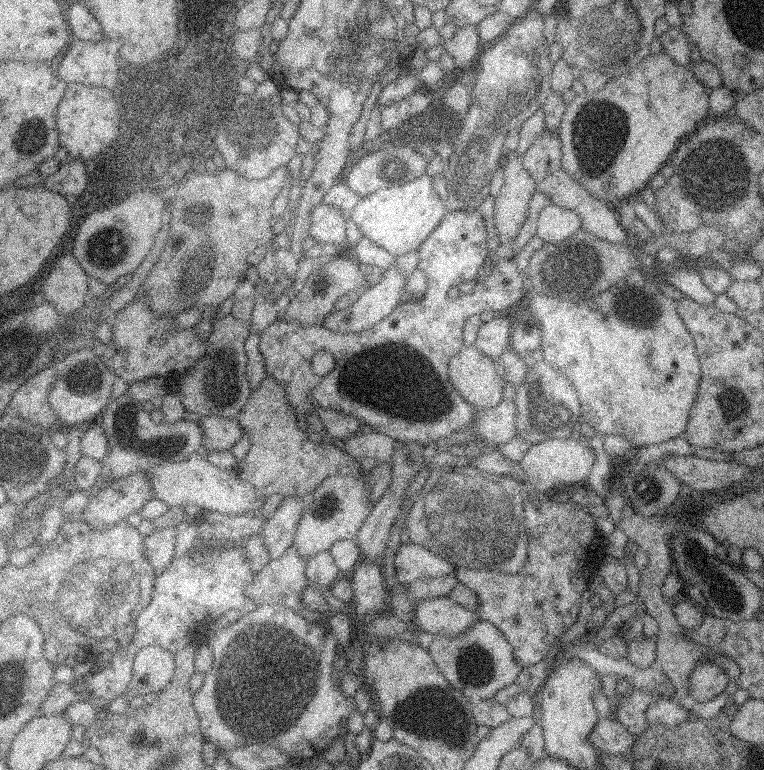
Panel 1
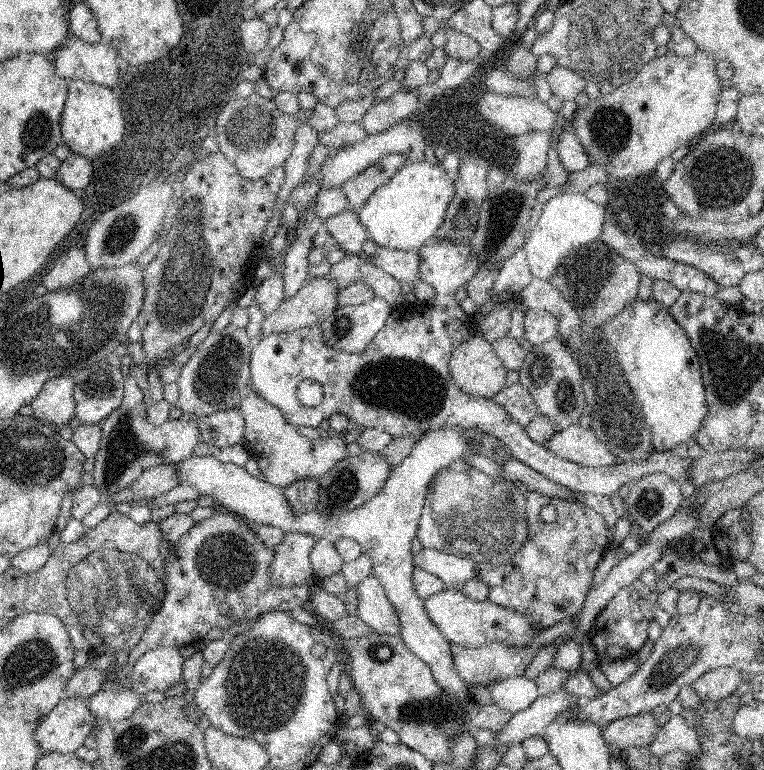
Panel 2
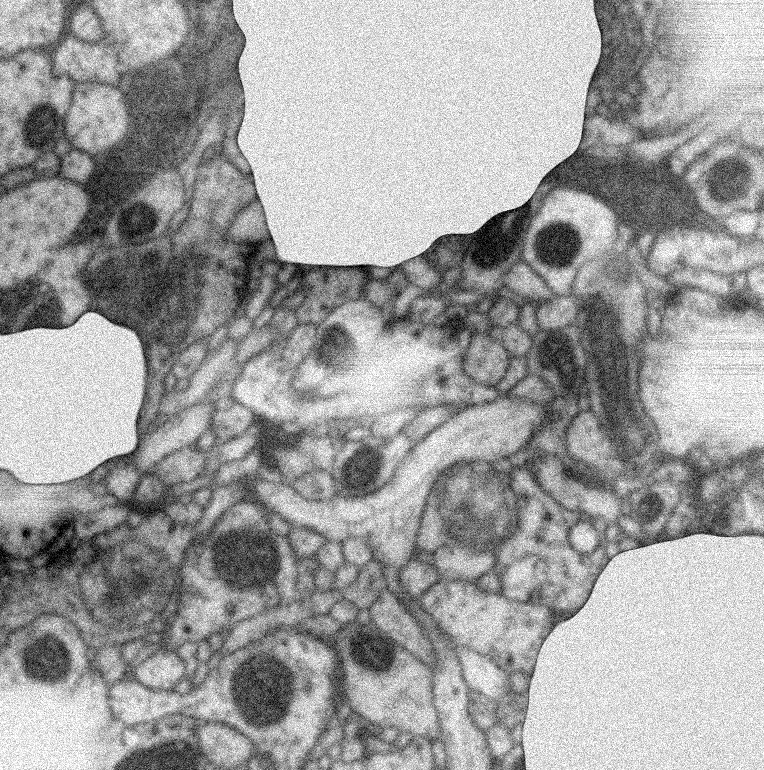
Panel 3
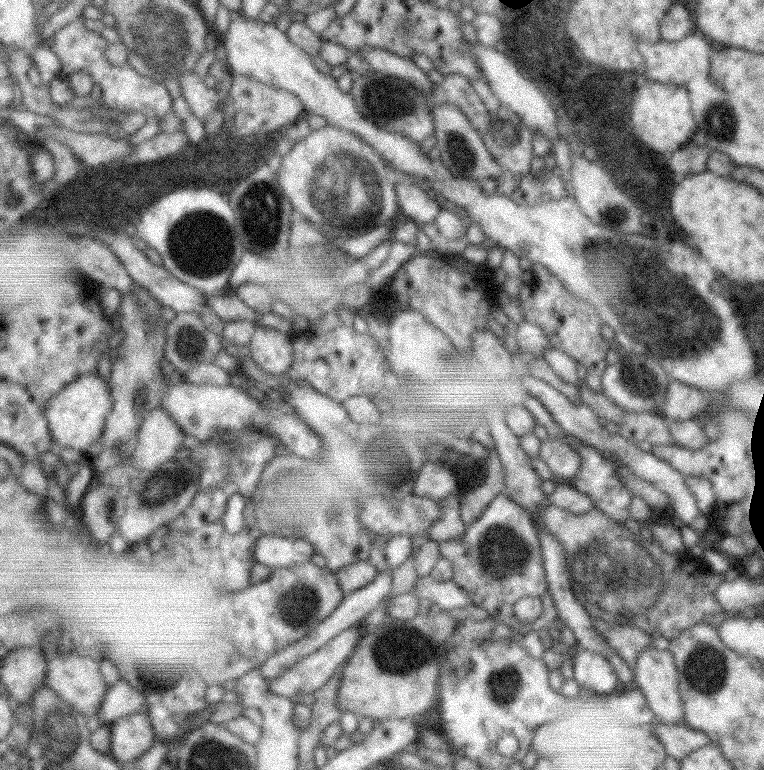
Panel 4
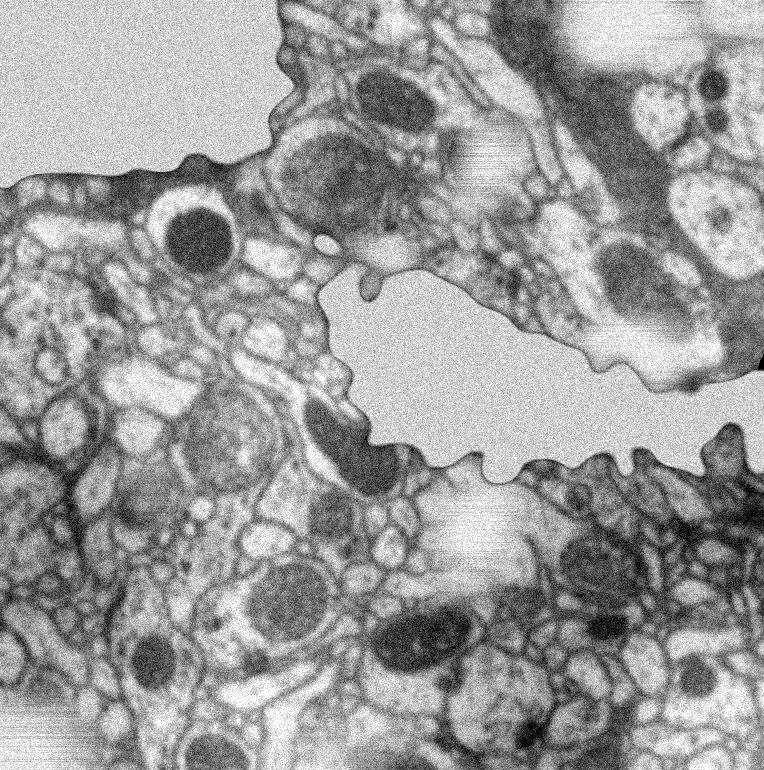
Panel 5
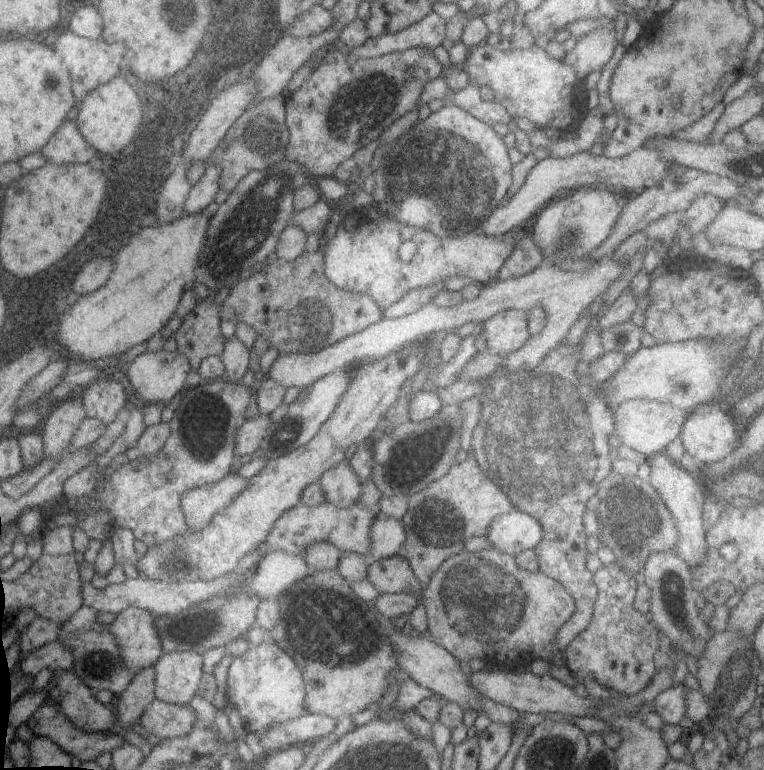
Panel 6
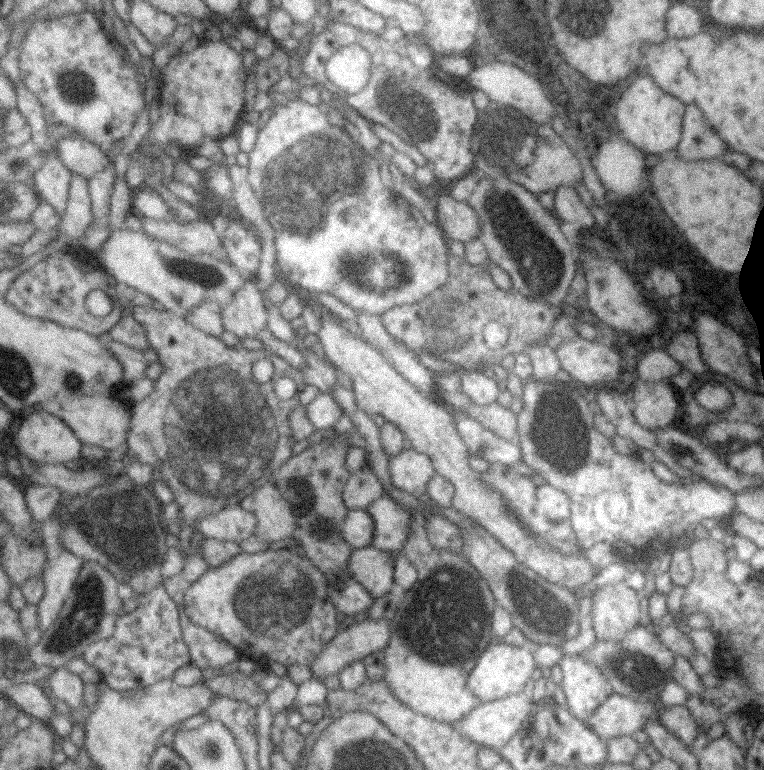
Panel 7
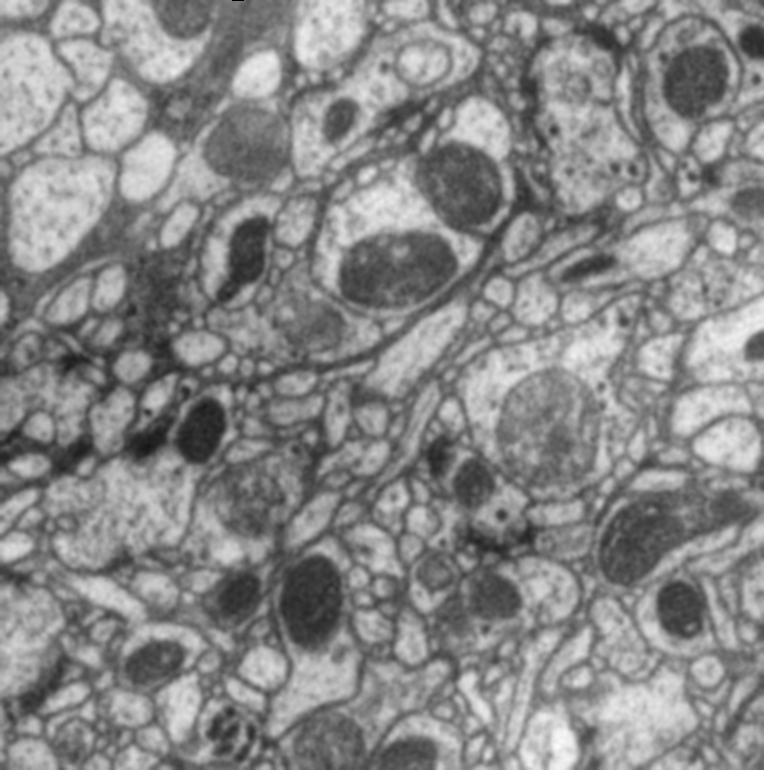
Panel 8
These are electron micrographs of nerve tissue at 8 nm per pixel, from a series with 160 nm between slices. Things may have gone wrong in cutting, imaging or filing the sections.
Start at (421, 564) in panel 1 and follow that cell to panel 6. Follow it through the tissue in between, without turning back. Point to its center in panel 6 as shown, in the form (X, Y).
(516, 532)

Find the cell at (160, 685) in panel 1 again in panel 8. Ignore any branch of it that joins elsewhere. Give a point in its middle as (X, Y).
(179, 702)

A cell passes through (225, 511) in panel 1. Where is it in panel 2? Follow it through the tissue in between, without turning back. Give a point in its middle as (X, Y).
(385, 527)

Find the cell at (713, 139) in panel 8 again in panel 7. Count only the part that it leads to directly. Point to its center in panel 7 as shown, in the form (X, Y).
(82, 157)

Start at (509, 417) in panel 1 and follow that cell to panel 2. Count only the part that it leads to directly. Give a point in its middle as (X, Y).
(521, 404)

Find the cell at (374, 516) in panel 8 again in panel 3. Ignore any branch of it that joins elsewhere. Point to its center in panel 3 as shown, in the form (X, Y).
(242, 562)

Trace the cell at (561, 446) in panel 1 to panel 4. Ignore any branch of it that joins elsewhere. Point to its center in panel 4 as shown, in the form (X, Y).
(158, 438)

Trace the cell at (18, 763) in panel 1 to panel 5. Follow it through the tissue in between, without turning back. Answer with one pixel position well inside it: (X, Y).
(643, 657)

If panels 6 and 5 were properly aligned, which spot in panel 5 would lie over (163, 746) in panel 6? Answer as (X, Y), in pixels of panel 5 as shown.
(600, 746)

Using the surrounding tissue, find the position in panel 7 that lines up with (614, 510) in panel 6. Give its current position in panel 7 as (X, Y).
(149, 510)

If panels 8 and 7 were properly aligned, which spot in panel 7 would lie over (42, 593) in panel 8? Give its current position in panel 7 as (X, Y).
(721, 593)

